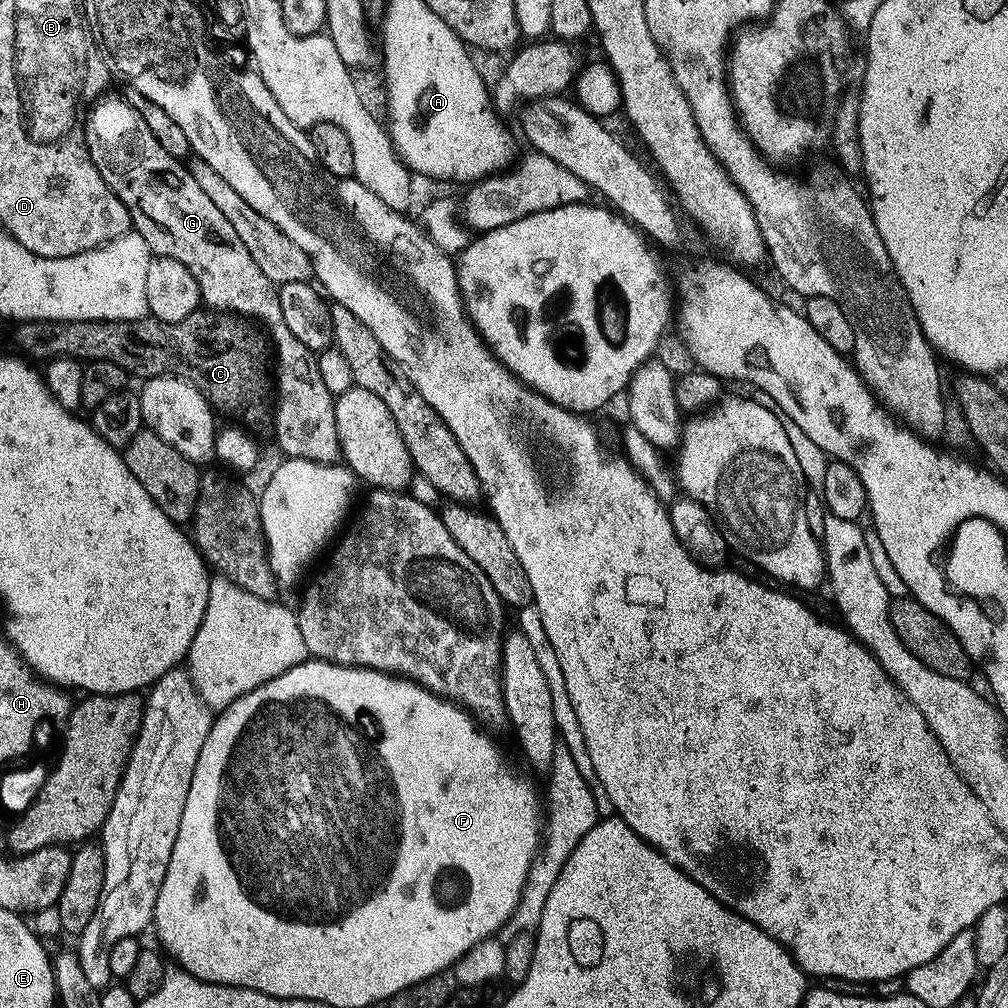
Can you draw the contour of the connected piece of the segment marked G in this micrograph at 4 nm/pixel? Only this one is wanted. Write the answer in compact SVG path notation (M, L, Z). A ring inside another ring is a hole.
M116 94L116 96L104 96L96 105L91 105L90 111L86 116L86 127L84 130L84 140L88 143L88 153L92 157L94 166L101 172L102 178L106 182L106 186L113 191L113 193L120 199L128 208L129 218L131 220L131 227L139 232L141 238L148 243L148 249L153 256L169 256L178 262L182 262L182 266L186 266L190 270L190 274L195 278L200 291L200 299L205 305L209 304L212 308L221 308L222 311L235 314L237 317L245 318L244 316L253 316L256 320L264 320L264 324L268 327L268 332L272 335L271 343L274 348L284 348L284 327L288 325L288 321L284 319L284 308L282 307L282 300L276 297L278 292L277 285L270 282L270 278L266 278L266 274L262 274L262 270L258 270L258 262L254 262L254 258L250 258L250 250L242 242L240 237L239 227L219 208L218 205L212 201L212 196L183 168L181 161L171 156L166 149L159 144L158 138L151 133L149 126L143 121L142 116L138 110L134 108L124 99L123 95Z

